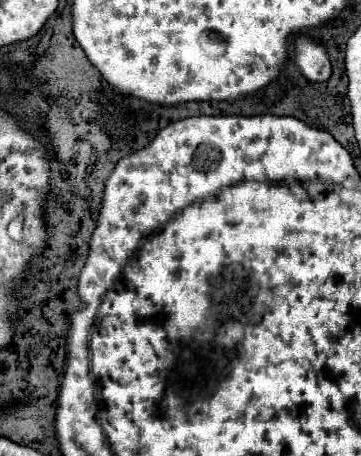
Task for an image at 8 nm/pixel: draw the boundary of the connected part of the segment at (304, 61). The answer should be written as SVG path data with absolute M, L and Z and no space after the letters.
M305 36L295 40L297 52L295 52L295 62L299 70L303 72L305 78L311 82L325 82L331 76L331 62L325 52L325 48Z

